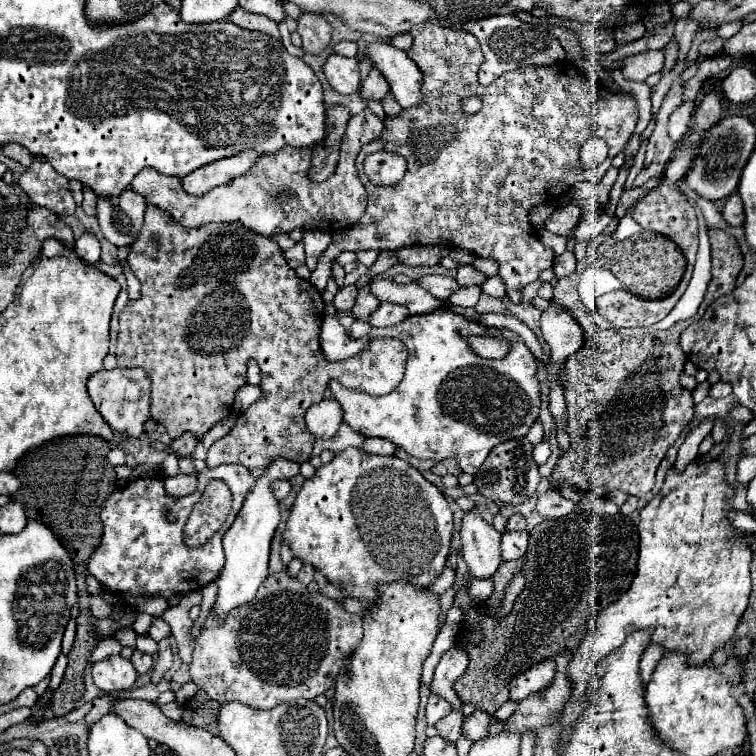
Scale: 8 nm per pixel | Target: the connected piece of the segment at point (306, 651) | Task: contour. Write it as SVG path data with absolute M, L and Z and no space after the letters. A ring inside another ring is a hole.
M281 570L269 574L257 590L257 596L249 604L229 612L221 624L213 616L207 616L195 642L189 672L191 680L219 704L237 700L253 708L275 708L281 702L297 698L313 700L327 688L333 688L337 674L345 666L345 658L359 646L361 638L363 618L359 614L349 614L339 602L321 592L309 592L305 584L289 576L287 570Z

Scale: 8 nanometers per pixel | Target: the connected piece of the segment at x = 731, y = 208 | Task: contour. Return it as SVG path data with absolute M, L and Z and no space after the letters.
M731 194L723 206L723 218L731 224L731 226L743 226L745 222L745 208L741 204L741 196Z

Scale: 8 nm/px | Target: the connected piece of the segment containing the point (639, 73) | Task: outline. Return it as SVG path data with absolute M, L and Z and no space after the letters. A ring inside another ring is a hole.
M653 50L653 52L643 52L643 54L637 54L637 56L625 58L621 72L627 80L643 82L647 76L661 72L663 64L665 64L663 50Z

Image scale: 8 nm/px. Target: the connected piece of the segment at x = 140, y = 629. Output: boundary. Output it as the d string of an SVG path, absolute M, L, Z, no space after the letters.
M139 613L132 628L137 634L146 634L154 619L155 617L147 613Z

